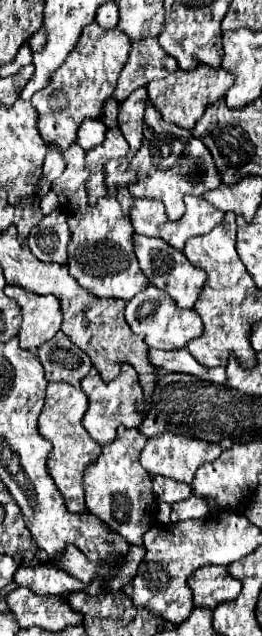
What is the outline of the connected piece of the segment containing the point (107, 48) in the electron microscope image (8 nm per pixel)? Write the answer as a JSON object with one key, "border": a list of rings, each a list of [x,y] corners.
{"border":[[[97,22],[85,26],[83,34],[79,36],[79,44],[75,44],[75,50],[71,50],[63,66],[55,70],[55,74],[51,74],[51,82],[31,98],[31,104],[41,114],[37,126],[49,150],[43,164],[43,178],[47,182],[55,182],[55,178],[63,174],[63,150],[67,150],[69,144],[77,140],[77,130],[81,122],[85,118],[97,120],[103,116],[103,102],[115,92],[119,72],[123,70],[129,56],[129,46],[131,40],[119,28],[105,30]]]}

